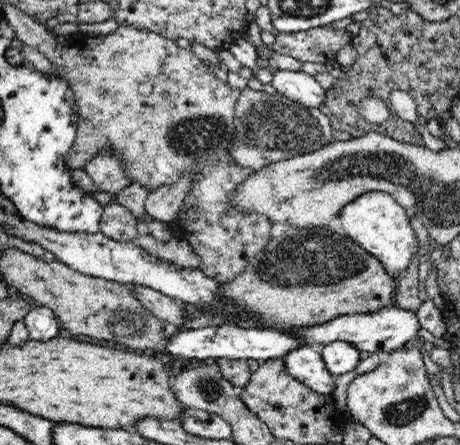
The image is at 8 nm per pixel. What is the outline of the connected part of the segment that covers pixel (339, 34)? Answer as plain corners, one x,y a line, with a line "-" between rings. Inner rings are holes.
322,26
306,31
275,35
270,50
302,62
322,62
328,65
344,46
351,44
354,34
346,28

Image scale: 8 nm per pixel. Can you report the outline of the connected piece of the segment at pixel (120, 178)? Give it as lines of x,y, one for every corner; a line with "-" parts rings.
111,154
94,157
83,170
105,192
118,192
129,185
129,178
123,174
123,166

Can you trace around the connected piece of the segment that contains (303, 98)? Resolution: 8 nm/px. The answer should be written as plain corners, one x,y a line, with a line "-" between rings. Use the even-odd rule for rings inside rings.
279,70
273,74
271,85
282,96
308,108
320,108
327,101
327,91
314,76
304,71

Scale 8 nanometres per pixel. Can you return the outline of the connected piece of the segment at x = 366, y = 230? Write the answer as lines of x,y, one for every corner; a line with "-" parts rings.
369,192
348,204
338,219
340,230
356,241
362,249
380,261
391,278
398,282
404,278
414,260
419,260
420,245
405,210
390,194

